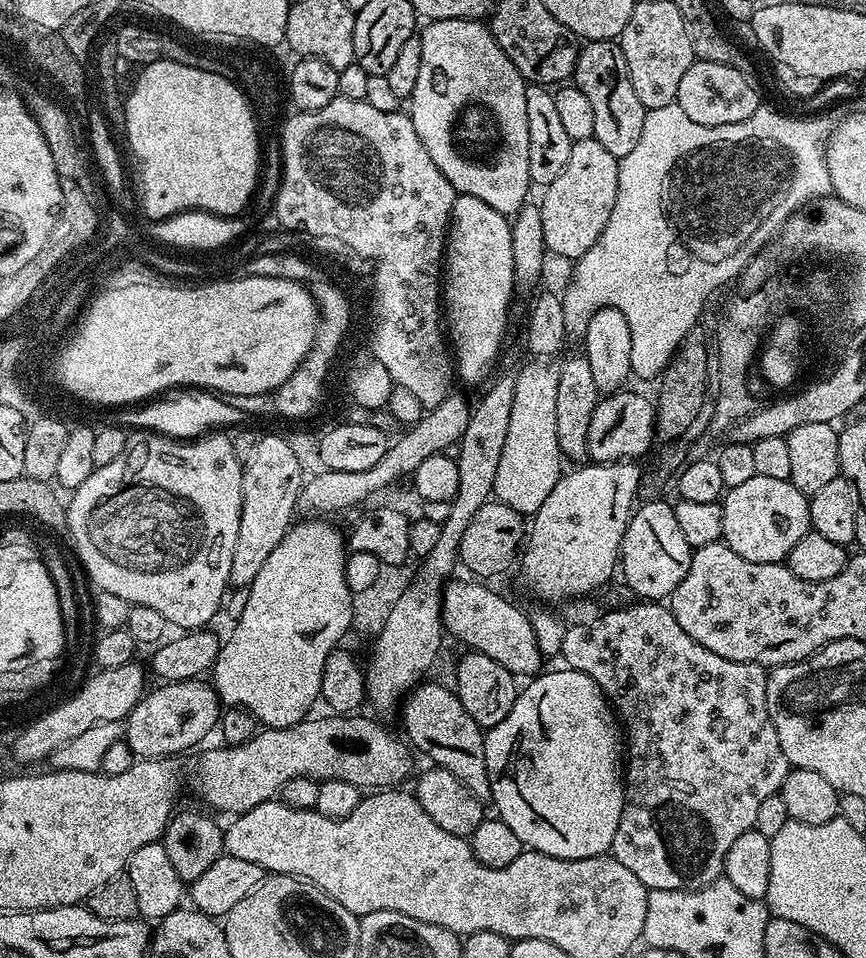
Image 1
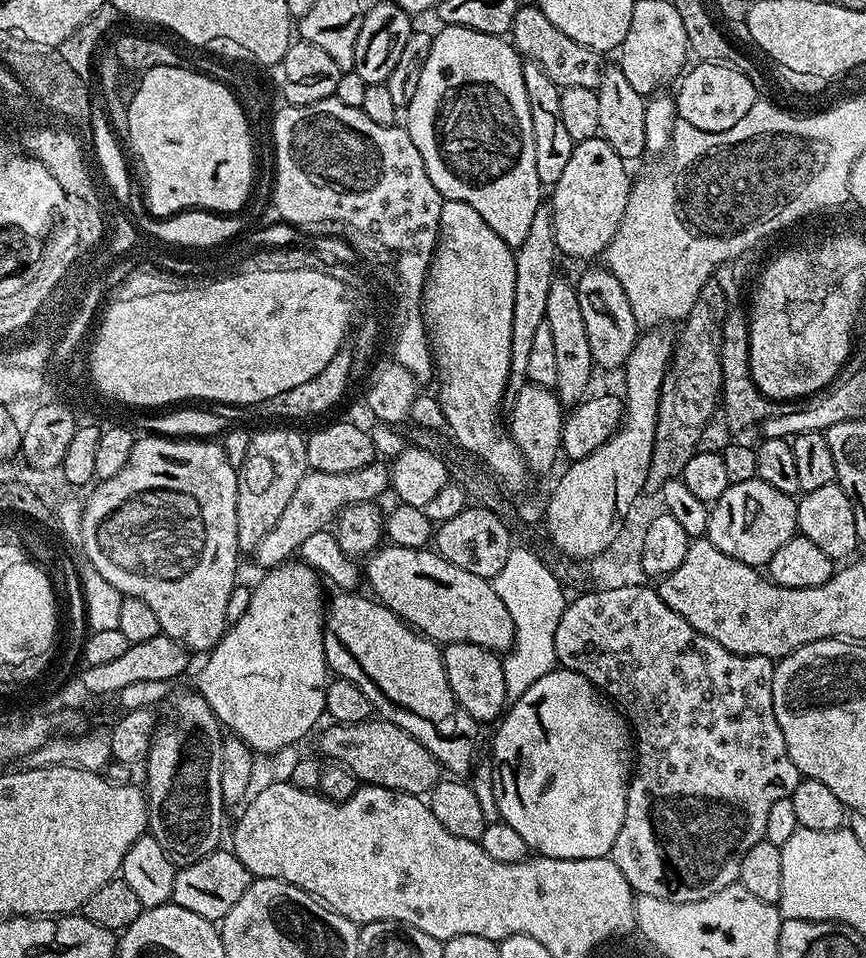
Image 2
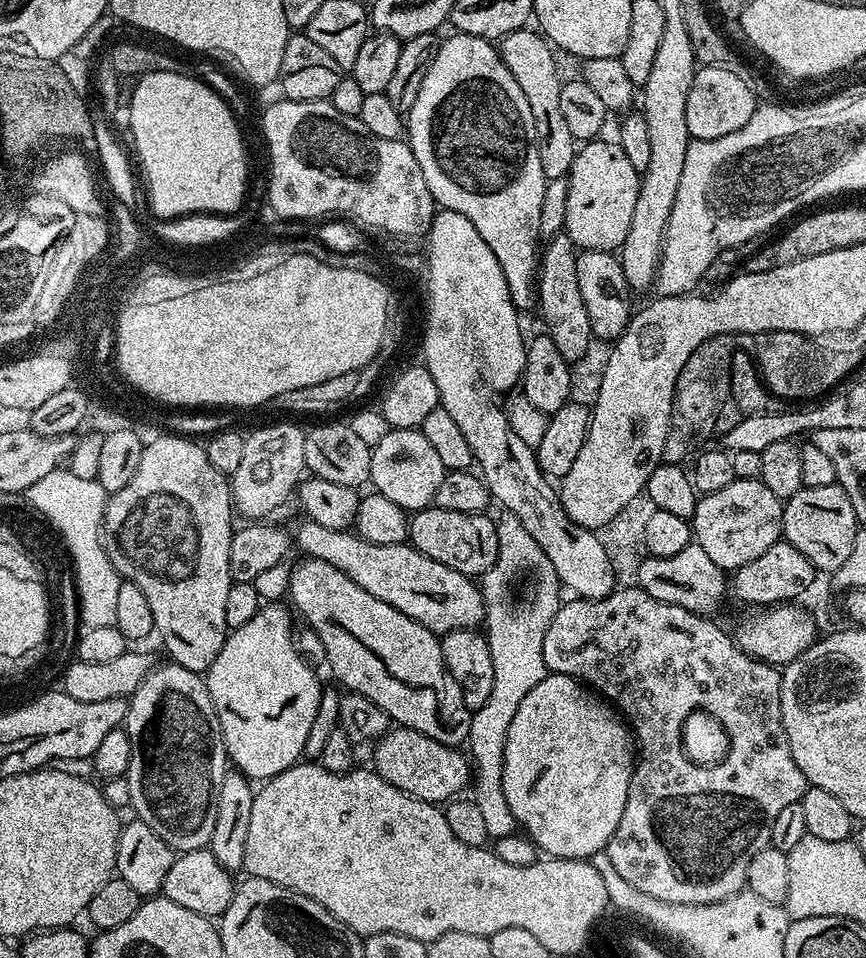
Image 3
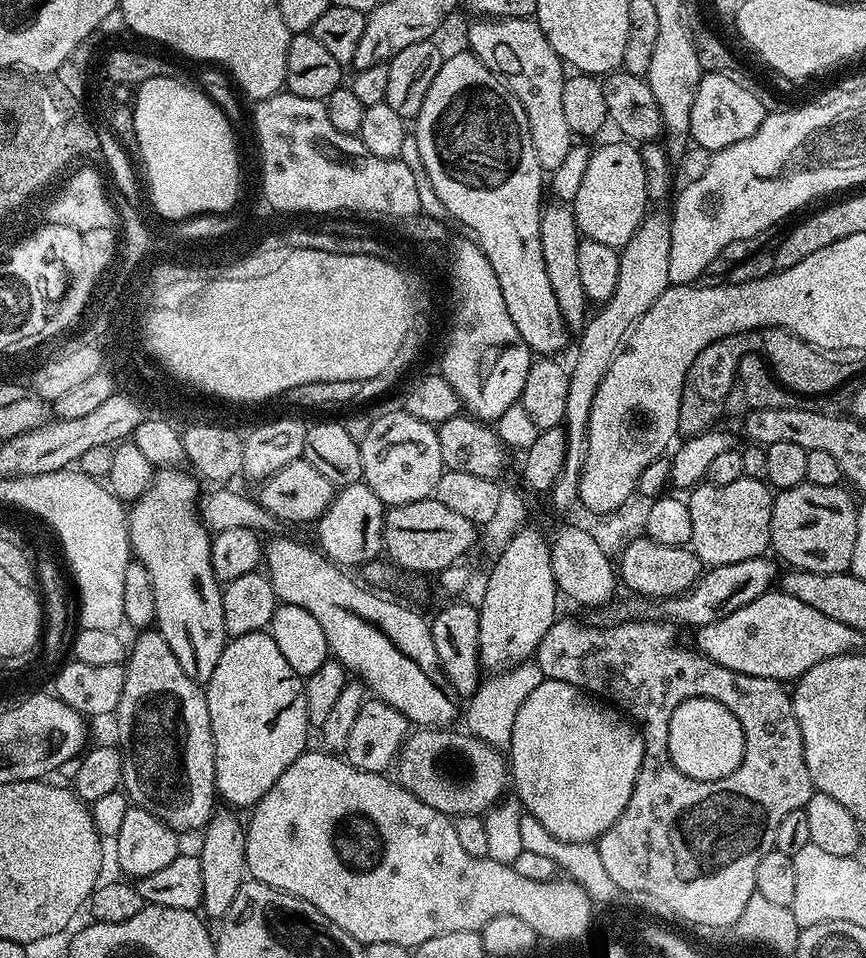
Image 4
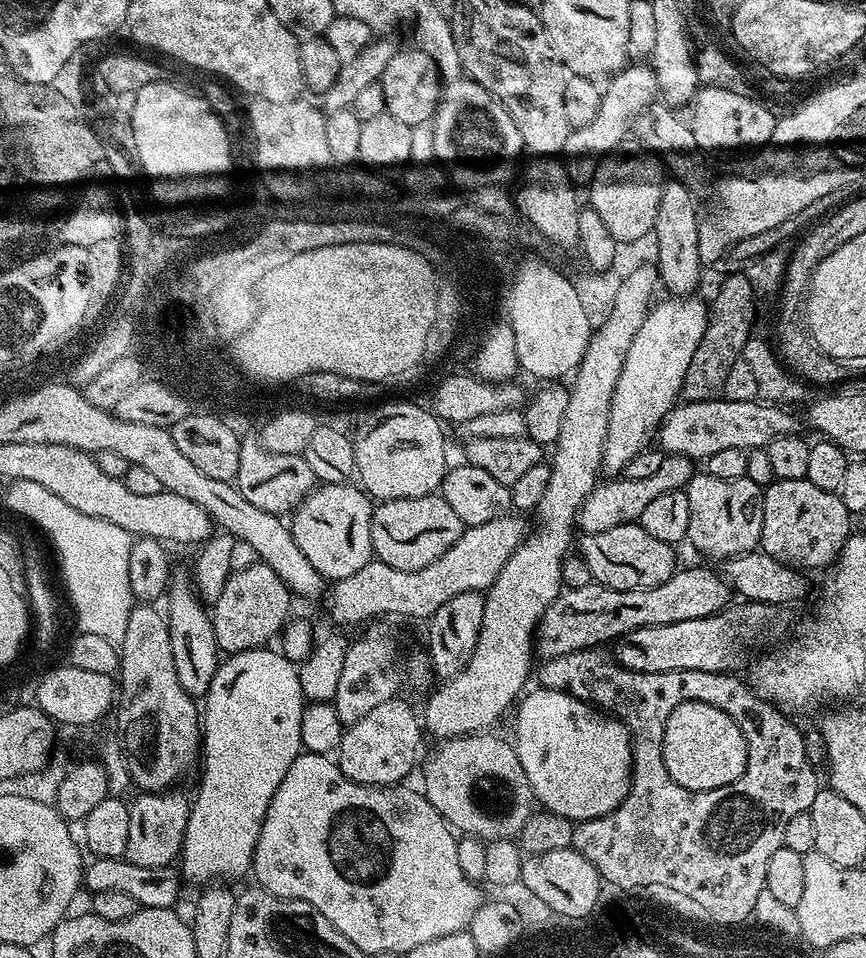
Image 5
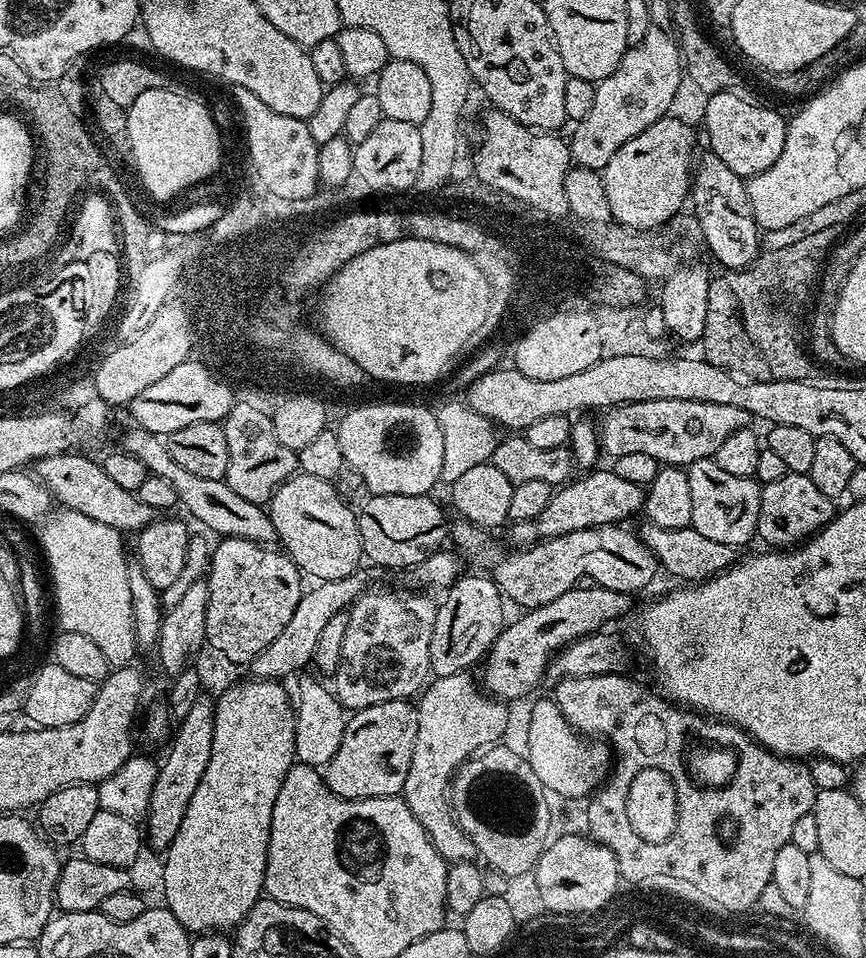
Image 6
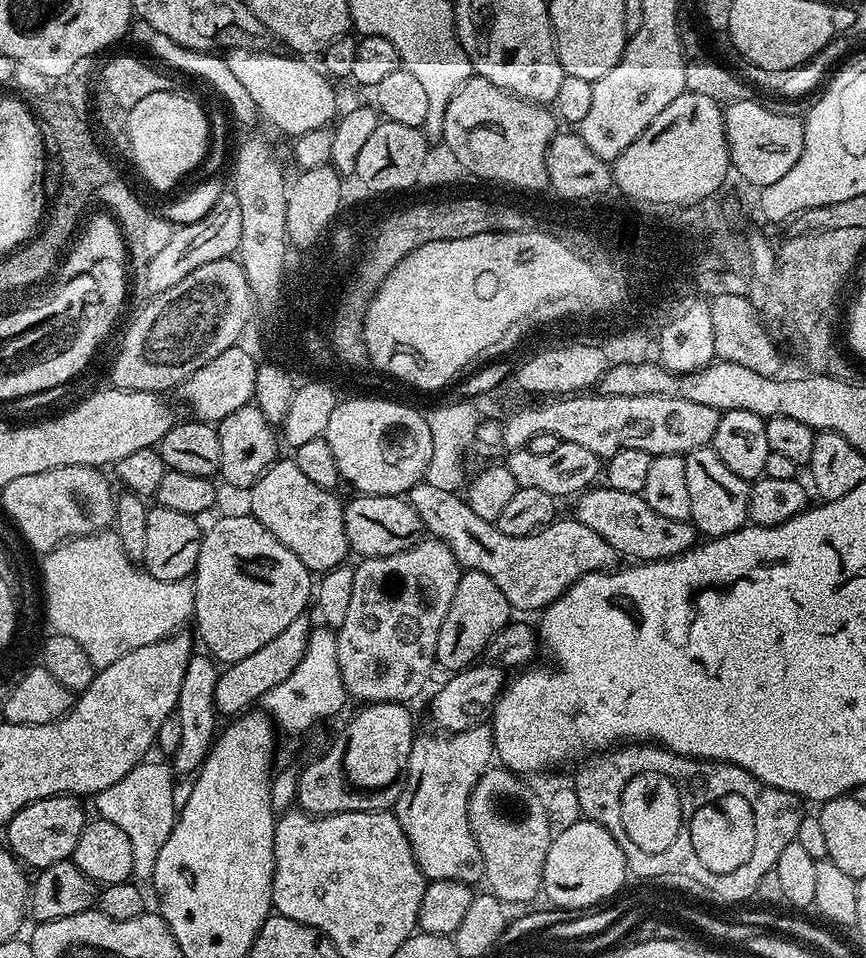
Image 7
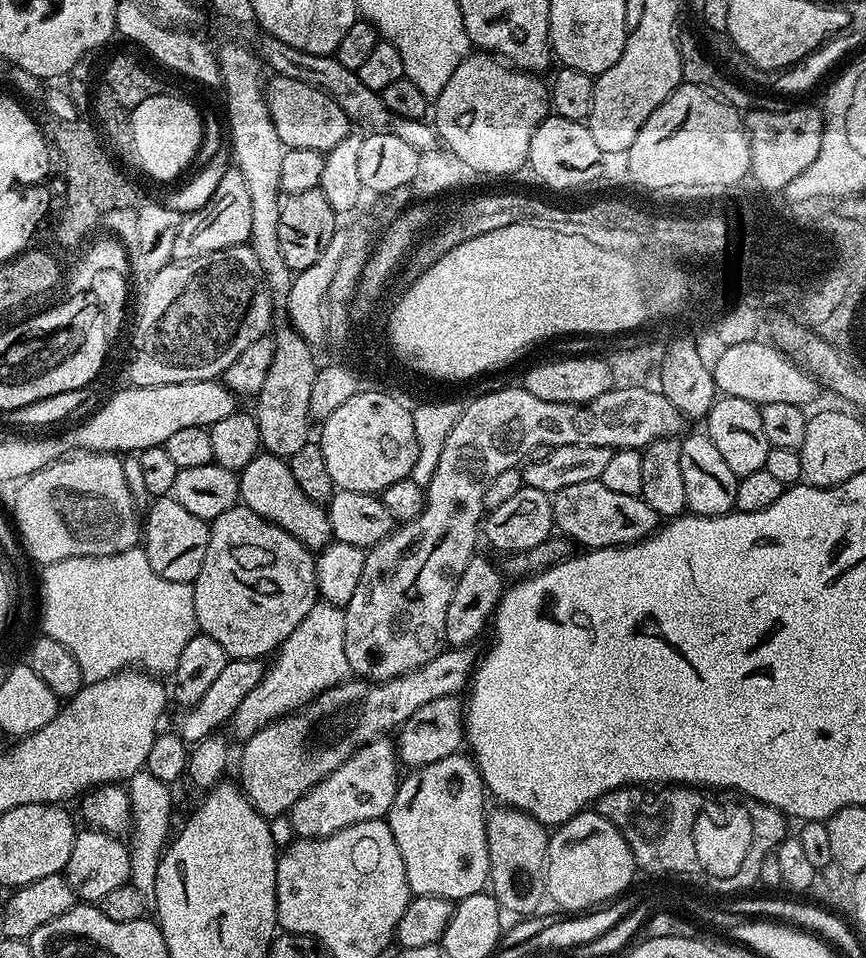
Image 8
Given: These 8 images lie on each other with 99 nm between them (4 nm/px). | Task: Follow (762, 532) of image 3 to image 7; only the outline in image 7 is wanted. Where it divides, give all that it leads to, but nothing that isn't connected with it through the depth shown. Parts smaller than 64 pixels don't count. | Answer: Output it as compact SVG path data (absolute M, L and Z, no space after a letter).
M710 446L685 452L683 458L686 462L686 487L690 490L691 523L696 525L697 533L715 538L745 527L749 523L749 481L738 478L734 470L729 470Z

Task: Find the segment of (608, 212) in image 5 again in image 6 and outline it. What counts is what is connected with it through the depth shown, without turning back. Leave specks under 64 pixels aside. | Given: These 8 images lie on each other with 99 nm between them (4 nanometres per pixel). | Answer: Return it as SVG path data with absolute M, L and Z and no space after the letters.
M669 114L662 117L658 122L646 126L642 134L630 138L626 146L622 146L606 162L602 170L606 202L612 211L612 218L617 224L623 224L630 228L656 229L673 219L675 212L685 206L689 199L690 191L690 165L692 160L692 143L696 136L692 128L684 120L675 120L675 115Z

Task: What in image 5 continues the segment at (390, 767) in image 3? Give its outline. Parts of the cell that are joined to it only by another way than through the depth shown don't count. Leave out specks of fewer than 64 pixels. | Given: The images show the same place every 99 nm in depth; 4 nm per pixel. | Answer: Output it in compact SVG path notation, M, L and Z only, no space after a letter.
M473 734L471 736L454 736L444 738L428 756L424 764L424 785L422 791L425 798L442 814L442 818L452 825L457 833L465 836L477 836L479 840L491 842L495 840L511 840L519 837L526 826L526 820L534 810L534 797L530 778L526 778L526 770L522 770L522 762L518 762L518 754L511 743L508 744L500 736L492 734Z

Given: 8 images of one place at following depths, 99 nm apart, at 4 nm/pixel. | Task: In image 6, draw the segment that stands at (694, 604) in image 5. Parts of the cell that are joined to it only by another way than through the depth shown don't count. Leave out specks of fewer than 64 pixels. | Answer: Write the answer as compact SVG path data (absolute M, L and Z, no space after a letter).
M577 586L562 594L562 598L546 602L546 606L527 609L513 624L511 621L501 628L498 638L484 657L483 691L505 702L530 695L539 686L540 679L545 679L548 664L557 652L583 636L601 631L611 620L618 619L627 610L628 600L630 596L627 592L615 592L599 586Z

